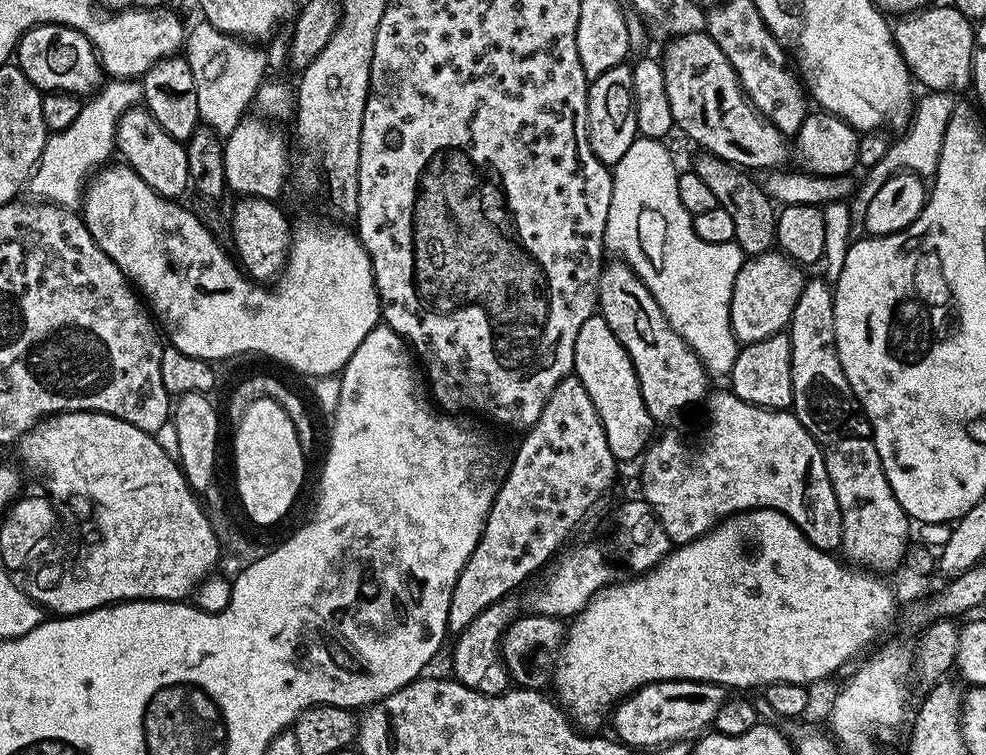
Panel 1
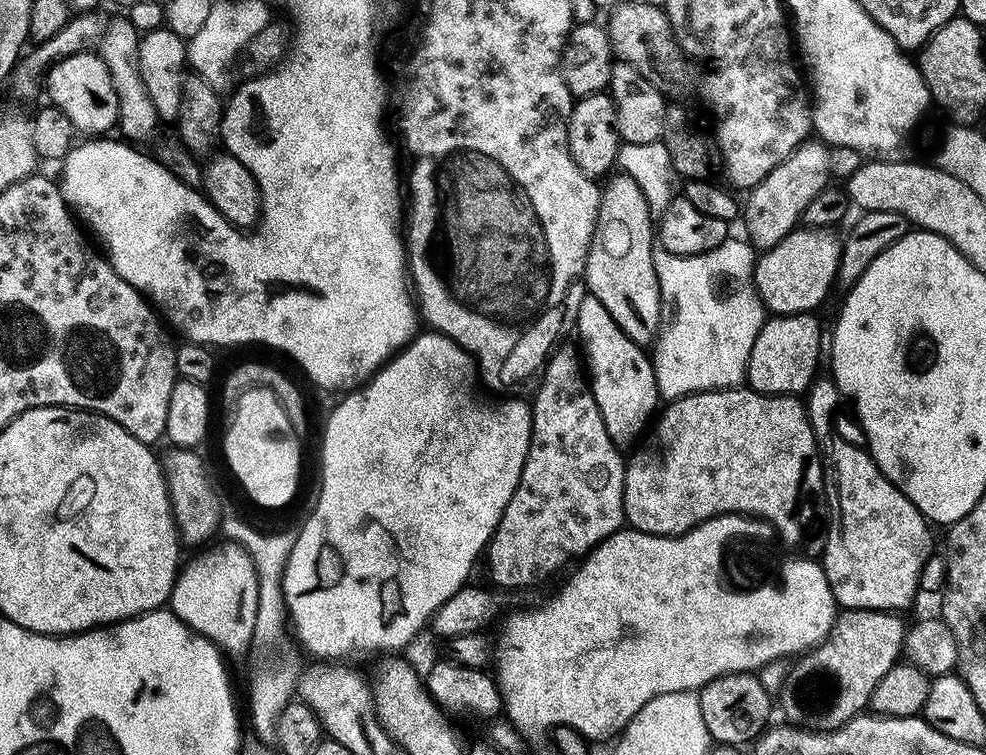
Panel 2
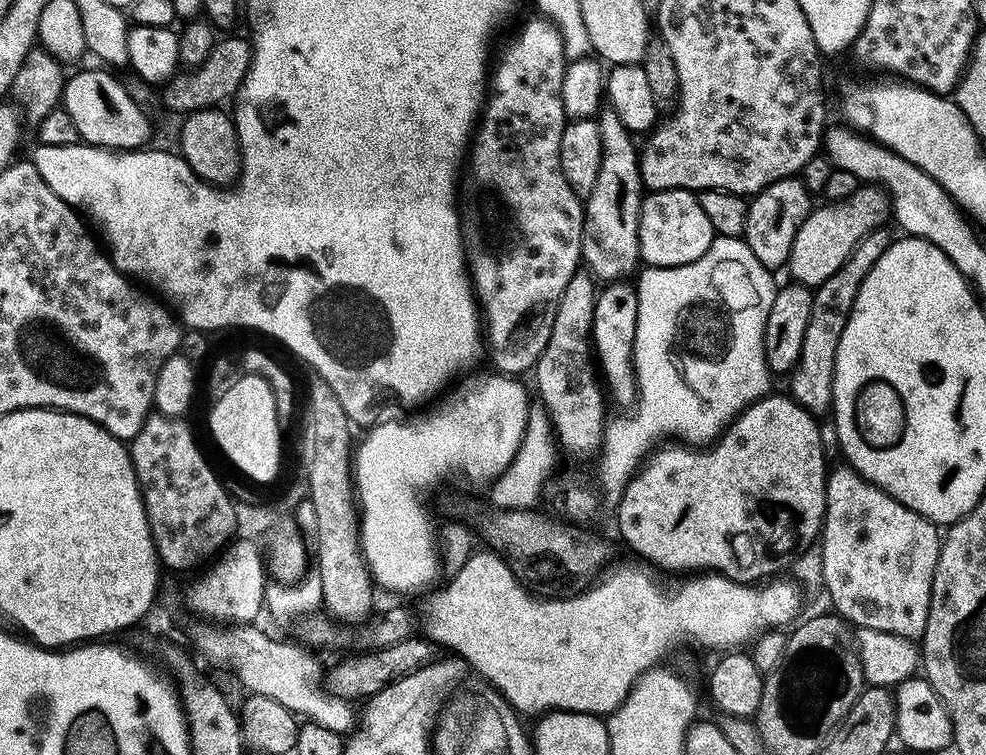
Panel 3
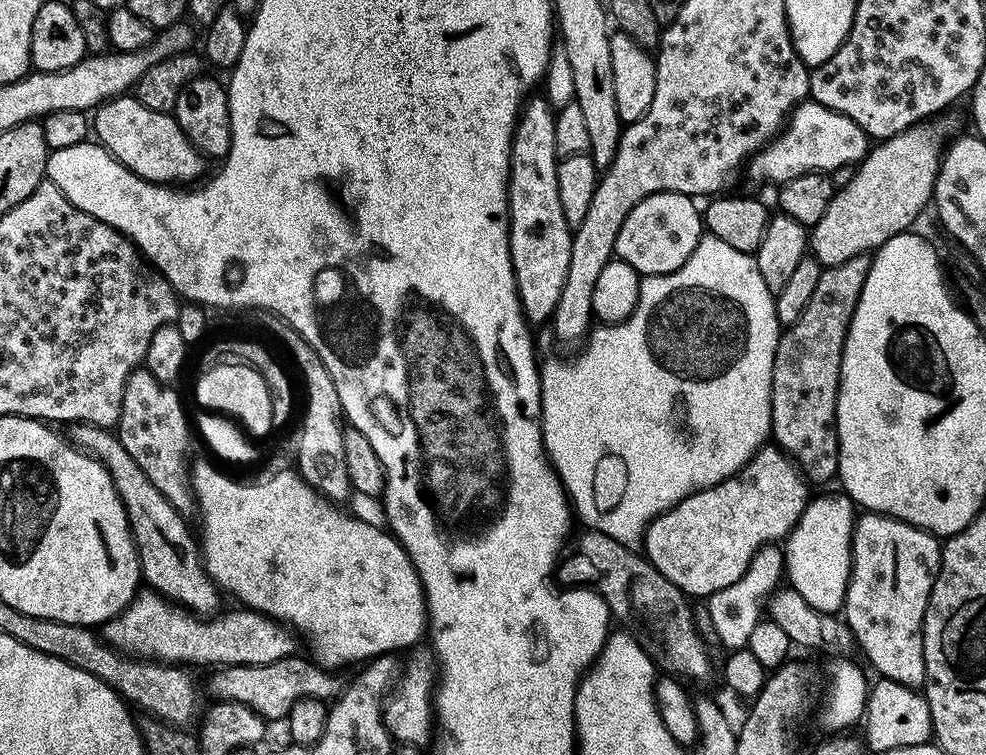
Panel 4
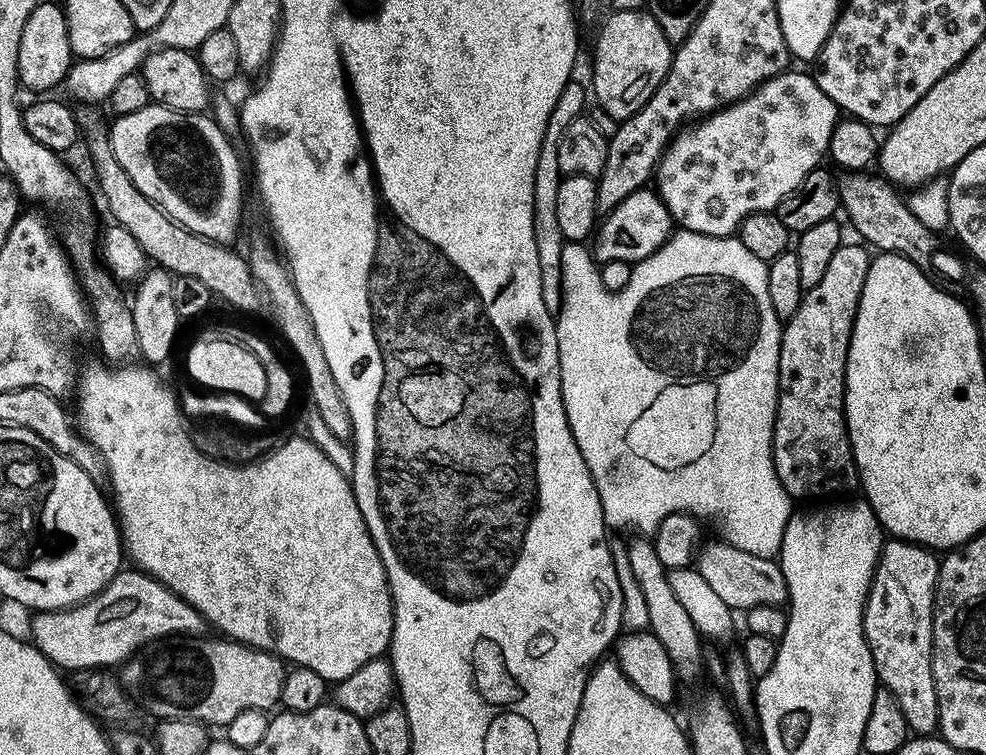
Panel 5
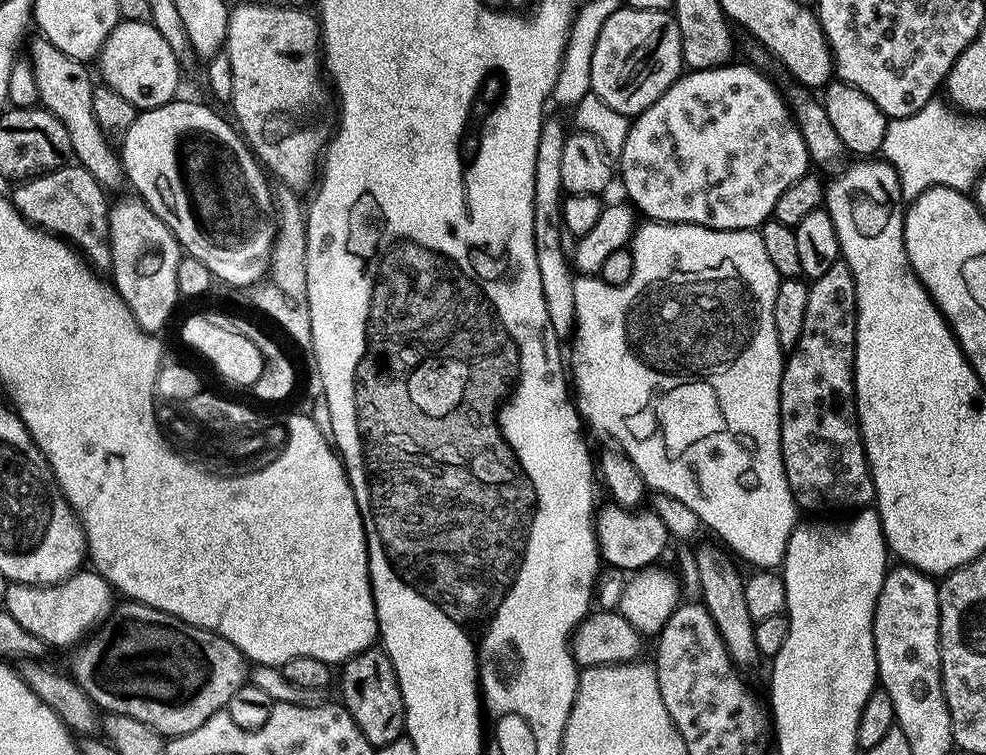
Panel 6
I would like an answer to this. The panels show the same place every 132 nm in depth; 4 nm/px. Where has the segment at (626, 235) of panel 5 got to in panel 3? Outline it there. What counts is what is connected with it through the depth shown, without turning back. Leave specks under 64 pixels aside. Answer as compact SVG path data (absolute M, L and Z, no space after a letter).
M686 188L649 191L640 202L640 221L638 222L638 246L640 259L649 269L675 269L683 264L692 264L706 250L710 250L717 237L714 226L699 204L697 193Z

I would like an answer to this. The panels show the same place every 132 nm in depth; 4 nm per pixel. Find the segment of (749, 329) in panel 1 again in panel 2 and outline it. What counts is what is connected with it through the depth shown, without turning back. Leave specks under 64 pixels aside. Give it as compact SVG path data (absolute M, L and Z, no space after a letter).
M797 227L778 246L767 249L764 256L755 261L754 279L756 290L760 293L760 298L764 302L764 307L769 313L778 316L792 316L796 312L812 312L828 296L828 287L836 284L836 271L840 261L840 249L842 247L841 237L834 234L835 231L827 227L813 227L809 230L807 227Z

